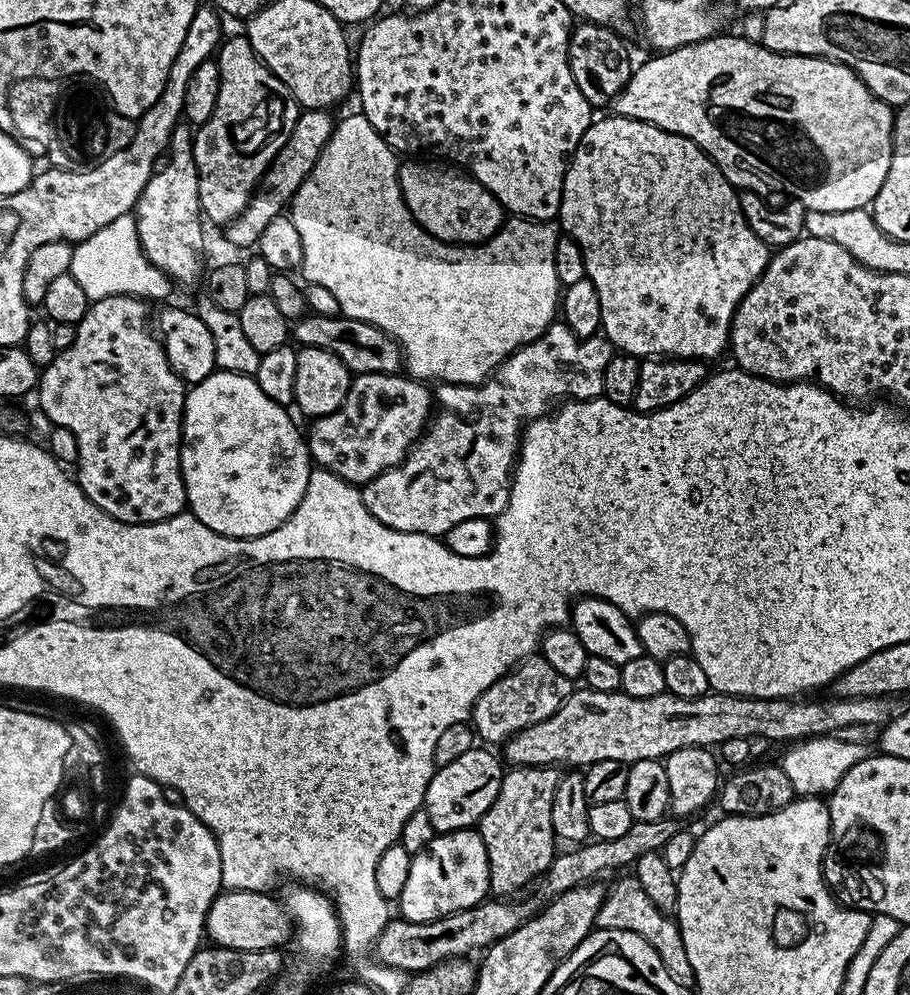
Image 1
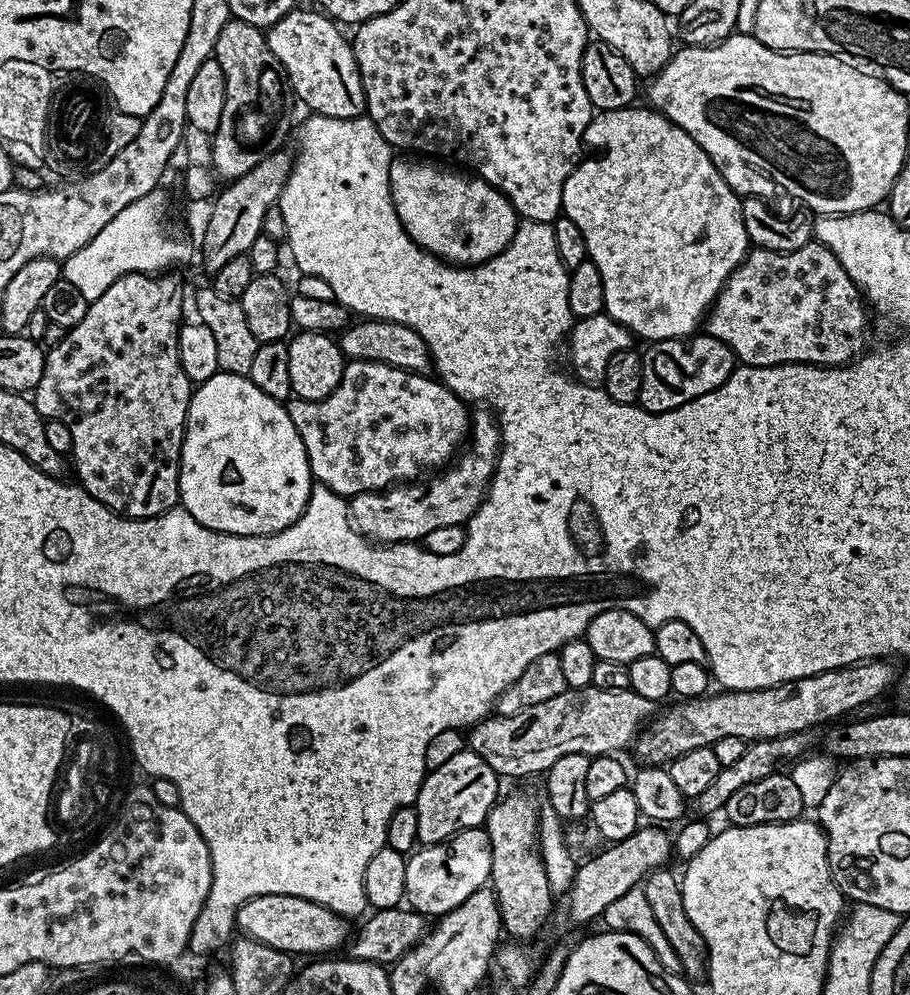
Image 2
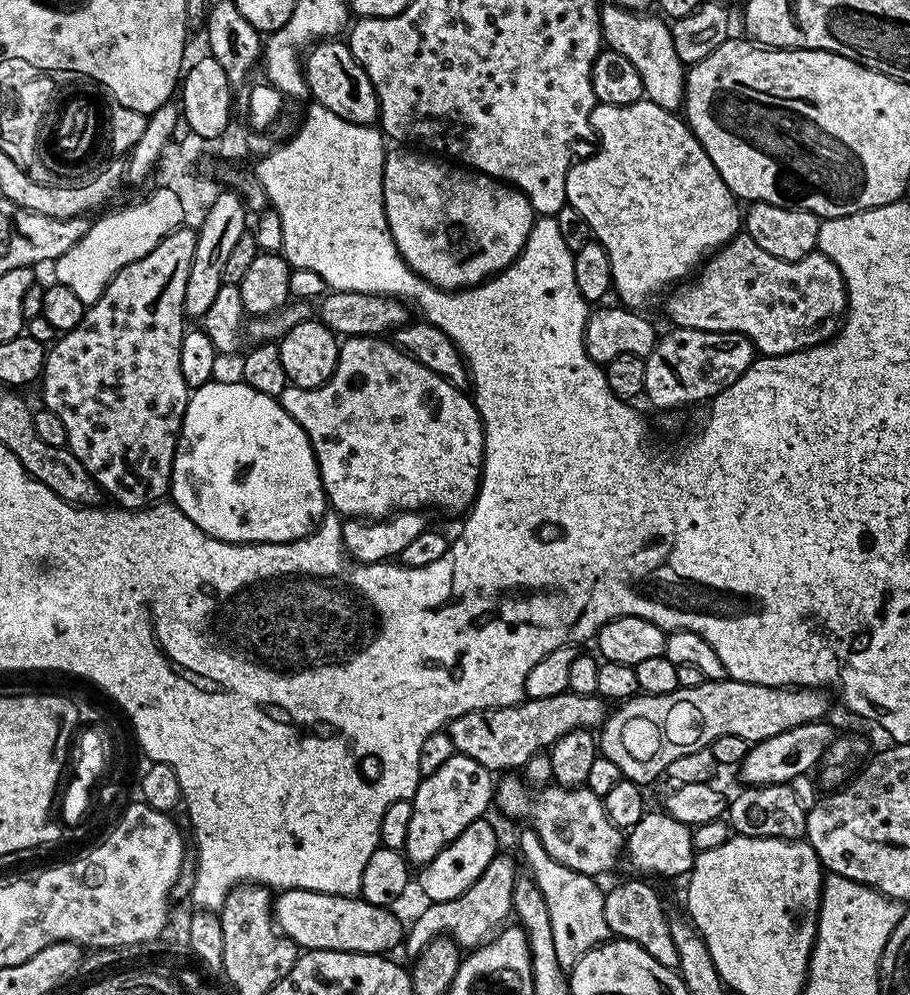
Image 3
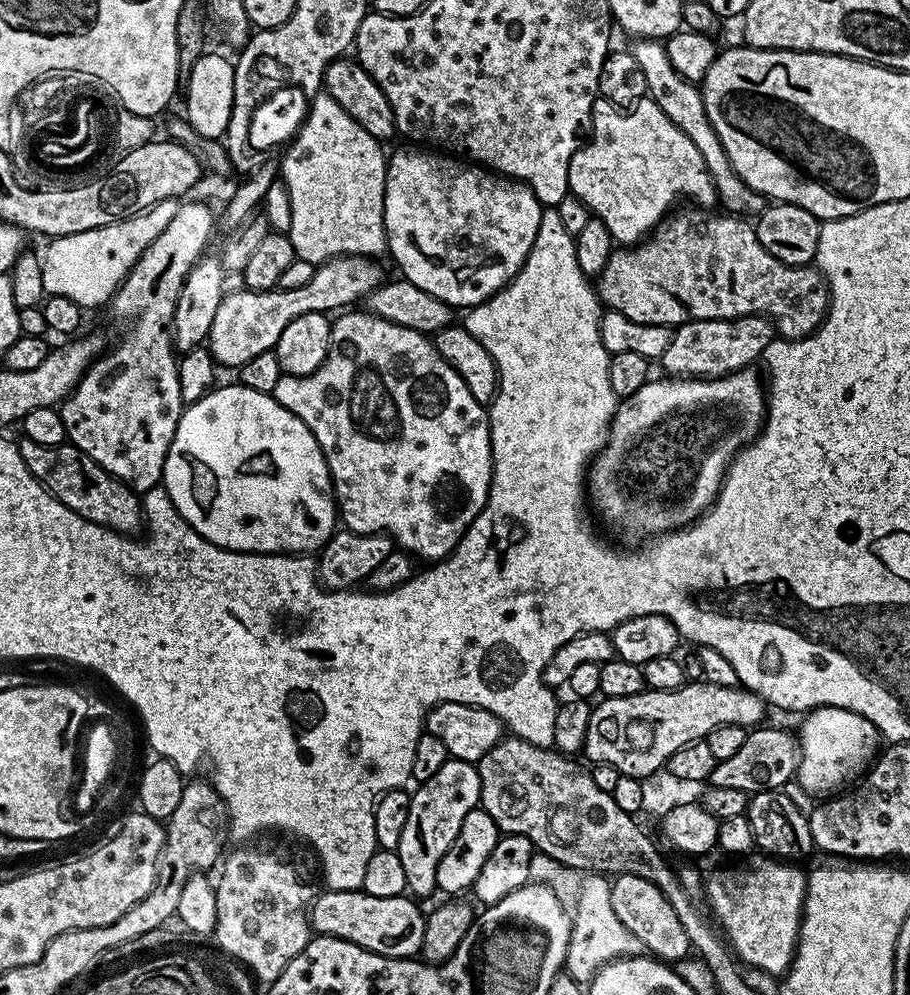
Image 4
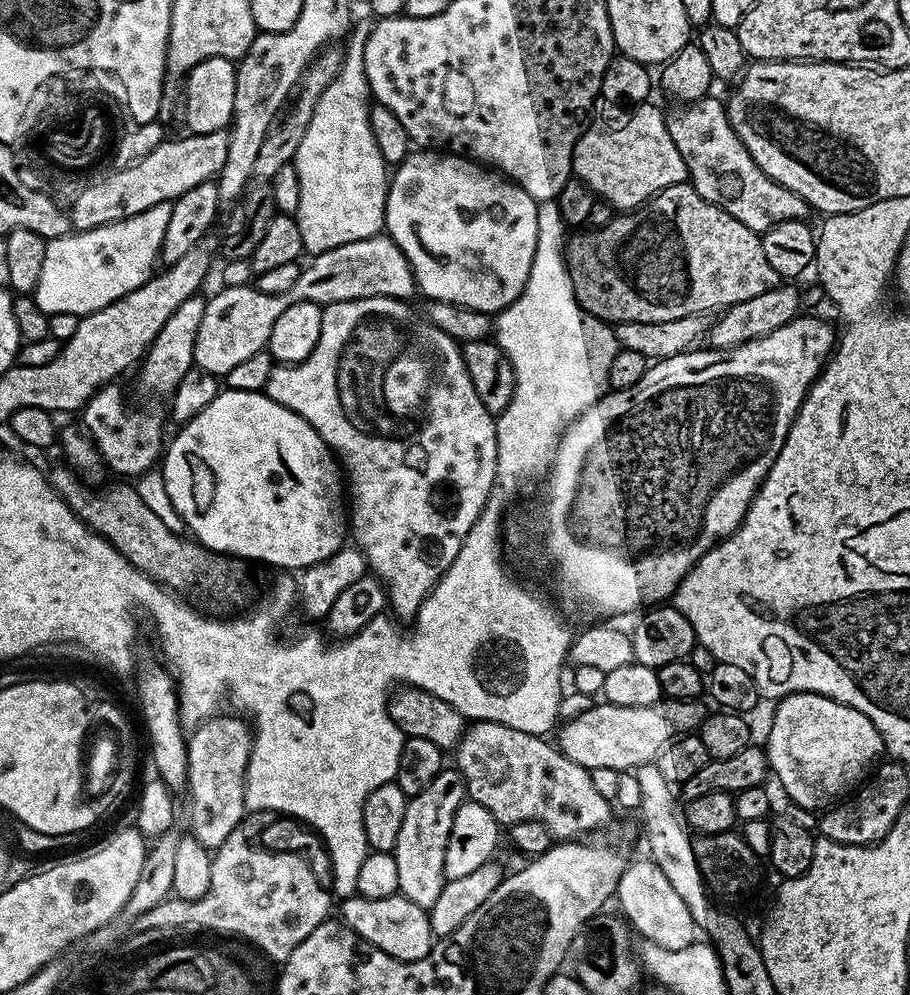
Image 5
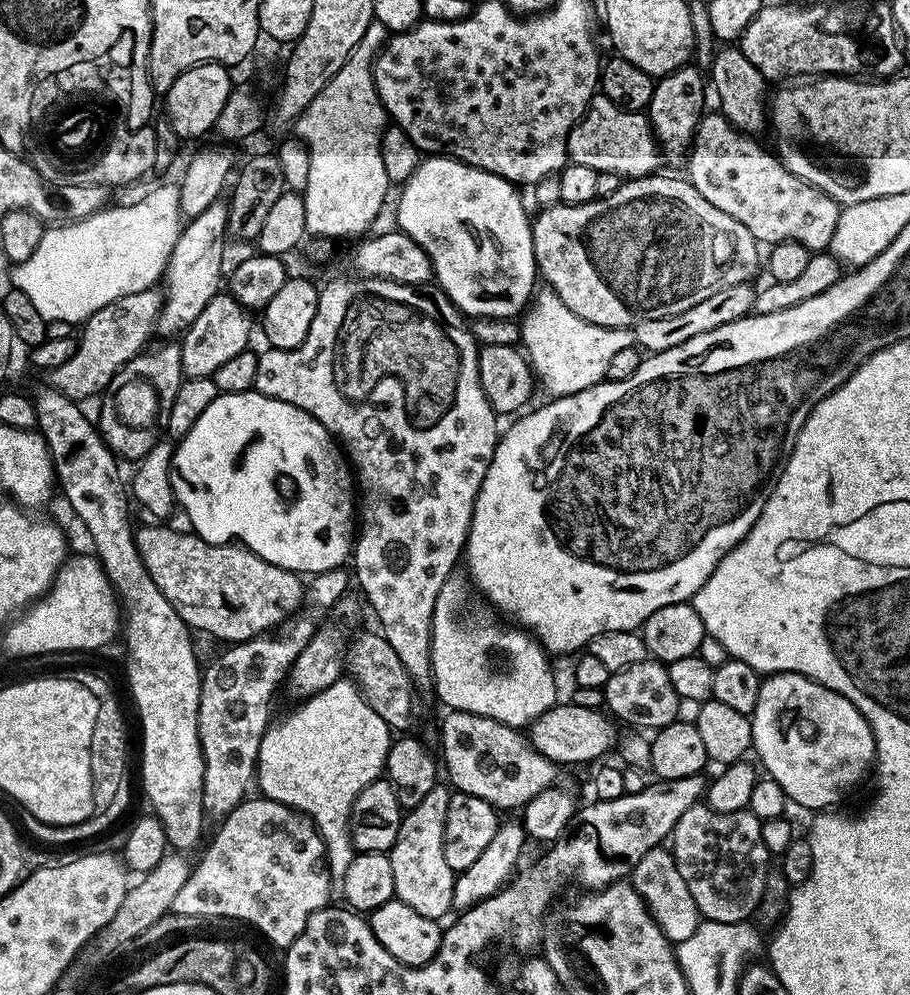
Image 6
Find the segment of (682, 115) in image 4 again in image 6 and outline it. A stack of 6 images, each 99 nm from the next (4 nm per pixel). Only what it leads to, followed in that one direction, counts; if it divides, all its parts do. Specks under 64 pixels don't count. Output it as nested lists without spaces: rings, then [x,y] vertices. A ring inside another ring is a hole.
[[[719,111],[711,112],[700,117],[700,125],[696,127],[691,149],[686,156],[686,178],[694,186],[694,190],[698,190],[698,194],[702,194],[702,198],[706,198],[710,206],[718,206],[722,214],[730,214],[730,218],[742,222],[742,226],[746,226],[746,230],[750,230],[752,237],[761,245],[771,246],[790,240],[806,246],[809,253],[823,253],[832,243],[834,226],[838,226],[842,206],[834,198],[830,198],[830,194],[818,190],[818,186],[790,174],[779,156],[769,149],[768,153],[756,141],[759,139],[735,128]]]

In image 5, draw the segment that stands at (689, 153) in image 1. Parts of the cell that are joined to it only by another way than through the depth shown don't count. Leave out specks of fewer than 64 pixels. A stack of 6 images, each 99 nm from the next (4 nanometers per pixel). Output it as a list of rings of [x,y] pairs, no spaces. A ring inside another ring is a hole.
[[[652,102],[637,104],[629,112],[632,113],[613,128],[608,124],[589,123],[572,151],[575,179],[616,210],[639,208],[666,186],[688,180],[686,162],[682,162],[682,154],[678,154],[678,146],[670,138],[665,113],[660,113]]]

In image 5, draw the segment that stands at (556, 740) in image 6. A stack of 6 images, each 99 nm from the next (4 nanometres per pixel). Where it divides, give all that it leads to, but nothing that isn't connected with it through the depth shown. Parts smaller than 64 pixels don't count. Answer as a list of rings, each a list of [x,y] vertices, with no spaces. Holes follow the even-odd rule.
[[[660,699],[650,706],[614,706],[596,702],[586,714],[563,721],[559,725],[558,747],[570,762],[586,769],[614,768],[635,770],[643,764],[651,764],[667,744],[673,740],[695,733],[704,721],[706,708],[695,700]]]

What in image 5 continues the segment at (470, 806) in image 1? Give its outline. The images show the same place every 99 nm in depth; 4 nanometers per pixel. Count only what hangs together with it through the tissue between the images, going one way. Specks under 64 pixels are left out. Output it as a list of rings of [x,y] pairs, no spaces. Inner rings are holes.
[[[445,766],[422,790],[422,794],[411,797],[406,806],[406,818],[402,818],[402,830],[398,830],[398,842],[394,853],[398,862],[399,895],[406,897],[425,910],[438,902],[444,885],[444,855],[450,830],[454,826],[454,814],[466,799],[464,779],[455,767]]]

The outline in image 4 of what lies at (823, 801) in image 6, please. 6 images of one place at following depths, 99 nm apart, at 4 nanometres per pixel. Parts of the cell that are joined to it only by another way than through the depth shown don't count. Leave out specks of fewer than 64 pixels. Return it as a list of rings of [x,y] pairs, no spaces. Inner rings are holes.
[[[814,708],[801,720],[804,721],[800,724],[800,732],[798,731],[800,761],[796,766],[794,780],[813,798],[831,798],[837,795],[853,782],[859,781],[872,767],[882,737],[869,720],[862,718],[862,714],[854,714],[845,708]]]

